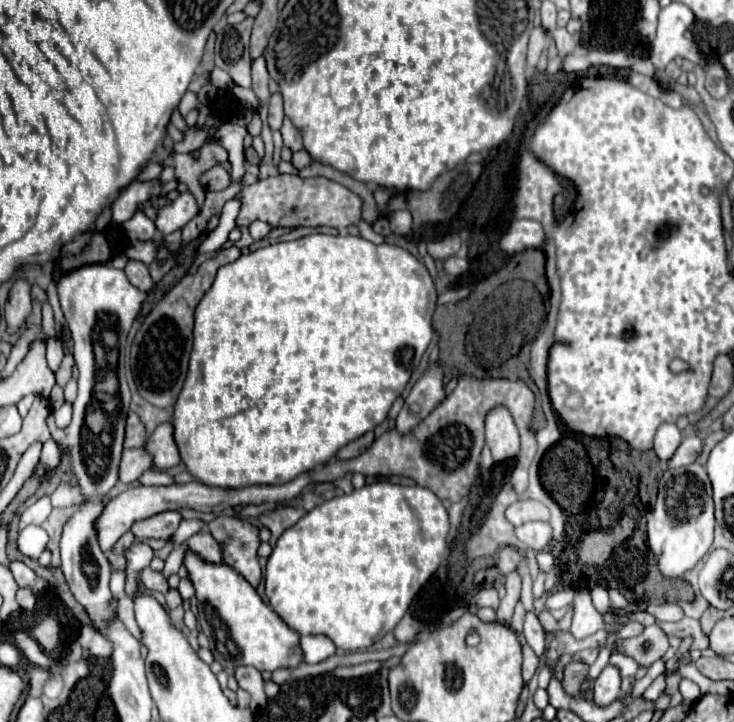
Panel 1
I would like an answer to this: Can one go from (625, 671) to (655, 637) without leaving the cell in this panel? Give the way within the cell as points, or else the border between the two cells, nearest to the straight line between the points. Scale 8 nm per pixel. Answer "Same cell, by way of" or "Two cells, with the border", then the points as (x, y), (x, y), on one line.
Two cells, with the border (615, 652), (620, 652), (625, 656), (631, 657), (634, 661), (636, 661), (636, 663), (639, 666)

